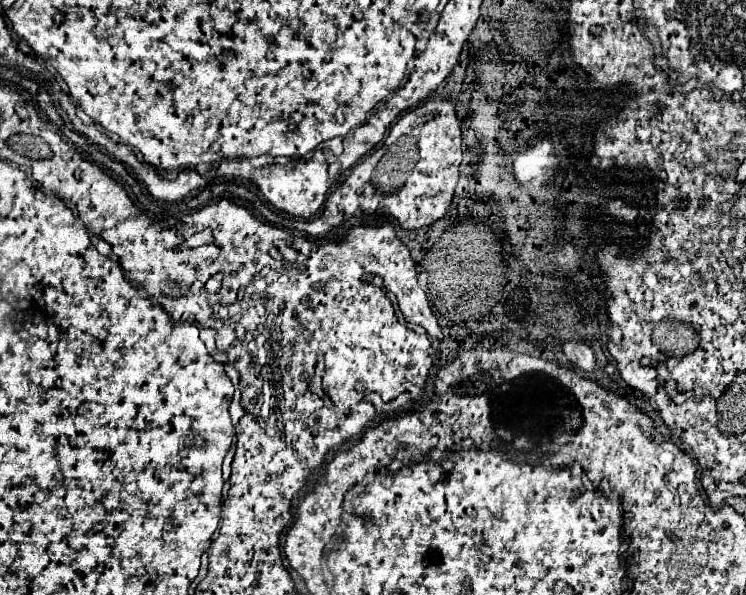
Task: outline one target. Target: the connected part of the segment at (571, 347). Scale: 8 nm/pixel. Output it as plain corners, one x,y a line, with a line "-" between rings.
566,342
564,344
564,354
568,356
570,362
574,362
574,366
592,372
596,366
596,358
590,346
586,346
584,342

